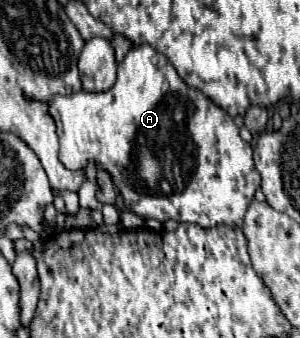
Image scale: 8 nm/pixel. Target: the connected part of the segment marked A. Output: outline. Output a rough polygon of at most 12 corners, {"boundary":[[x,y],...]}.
{"boundary":[[149,44],[47,106],[61,164],[127,210],[243,224],[233,118]]}

